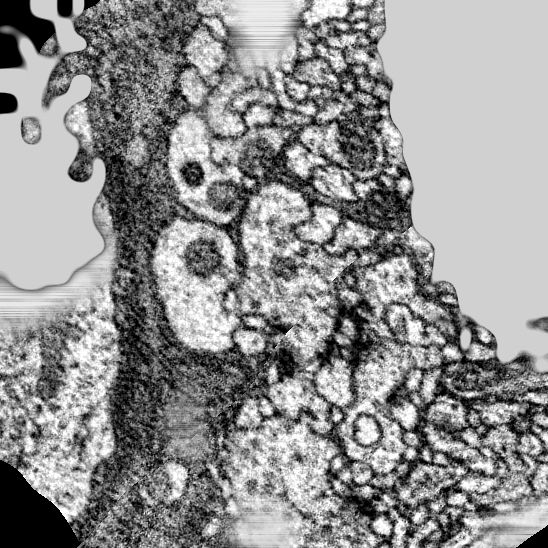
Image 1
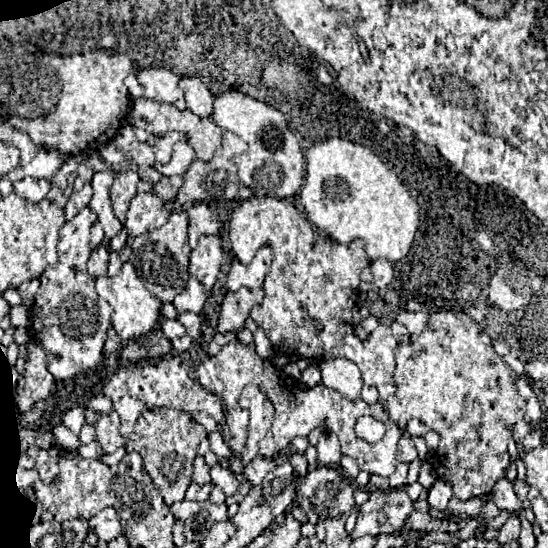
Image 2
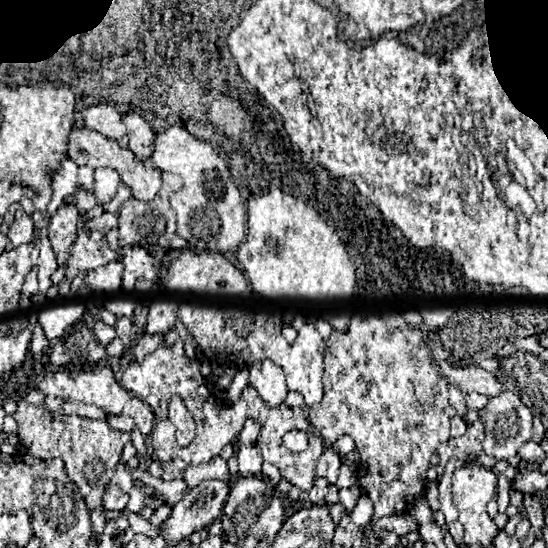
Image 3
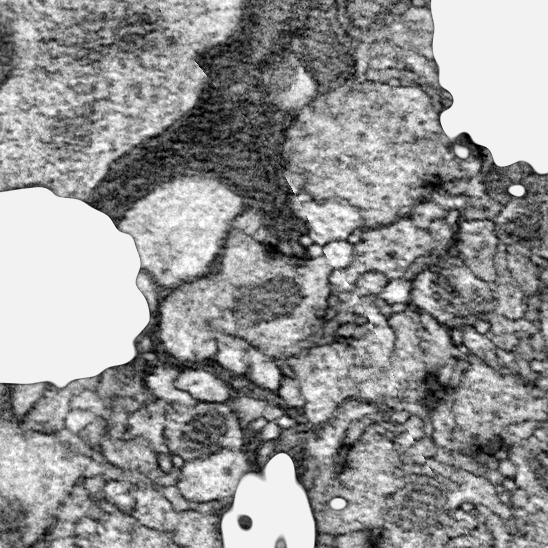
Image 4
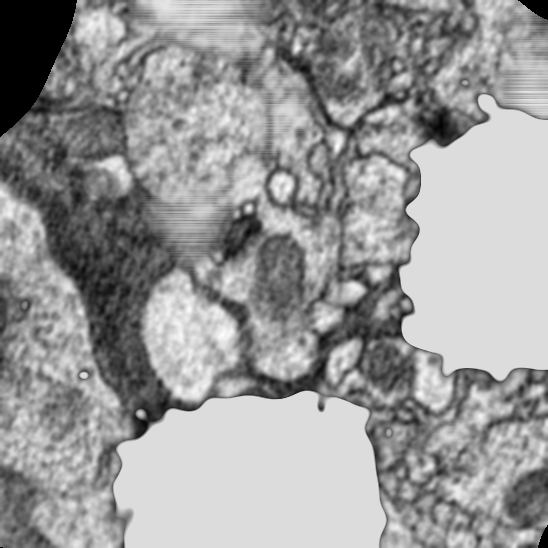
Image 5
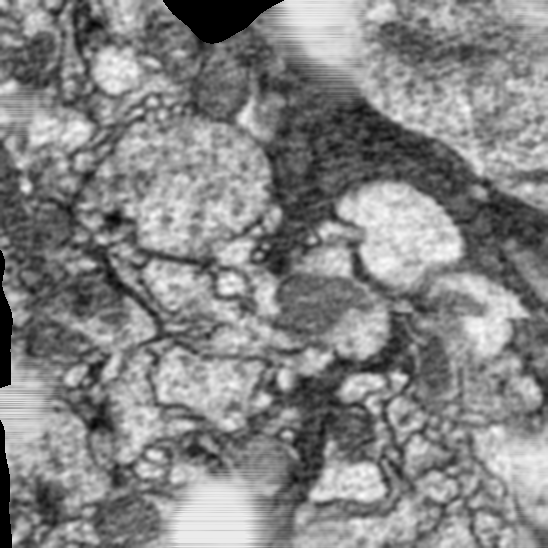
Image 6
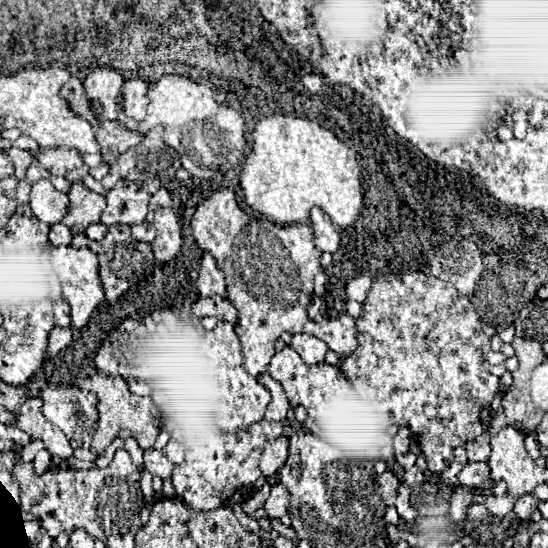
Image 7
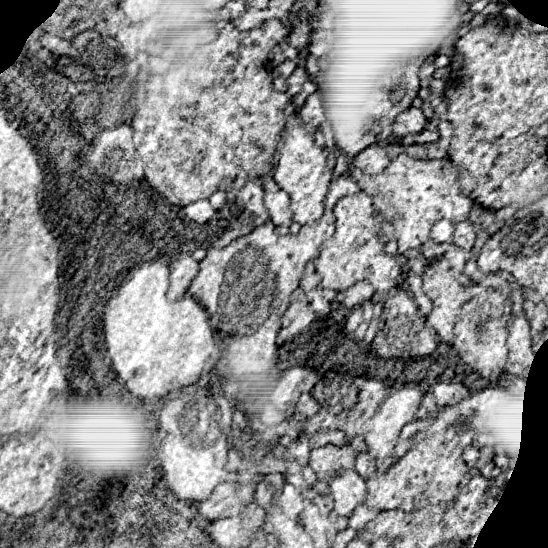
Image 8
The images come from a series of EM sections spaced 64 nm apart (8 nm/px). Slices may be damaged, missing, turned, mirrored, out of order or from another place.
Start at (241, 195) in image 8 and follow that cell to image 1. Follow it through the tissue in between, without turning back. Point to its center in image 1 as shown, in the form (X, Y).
(284, 277)

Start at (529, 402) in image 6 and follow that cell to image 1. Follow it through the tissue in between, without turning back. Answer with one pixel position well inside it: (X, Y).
(205, 53)

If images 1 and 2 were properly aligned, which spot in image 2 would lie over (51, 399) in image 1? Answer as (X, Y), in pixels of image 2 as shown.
(537, 135)

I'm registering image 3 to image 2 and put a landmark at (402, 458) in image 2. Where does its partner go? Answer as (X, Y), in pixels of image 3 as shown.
(325, 471)

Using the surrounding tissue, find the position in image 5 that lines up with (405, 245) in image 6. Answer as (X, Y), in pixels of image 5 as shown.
(203, 349)

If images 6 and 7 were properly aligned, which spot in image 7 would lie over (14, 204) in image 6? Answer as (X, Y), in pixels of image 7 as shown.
(463, 526)

